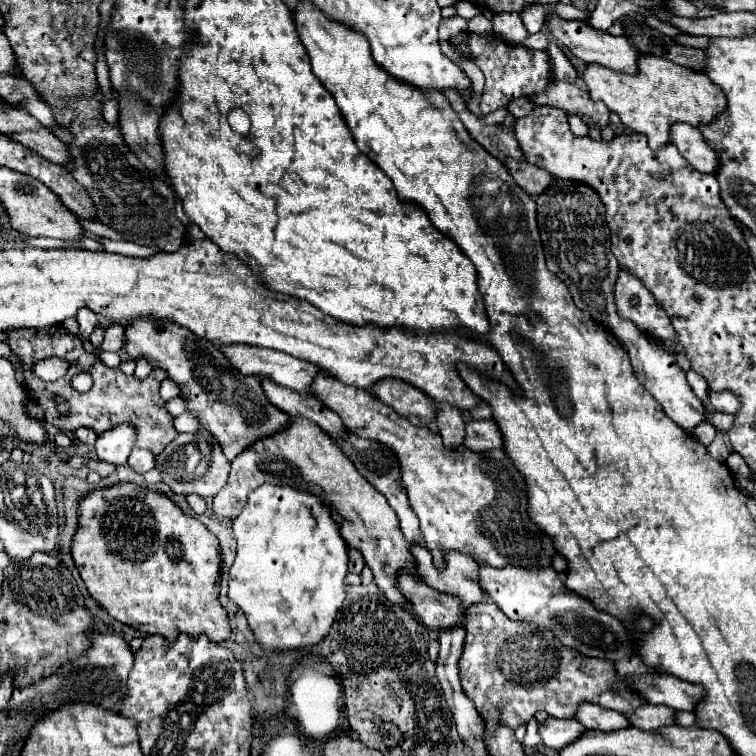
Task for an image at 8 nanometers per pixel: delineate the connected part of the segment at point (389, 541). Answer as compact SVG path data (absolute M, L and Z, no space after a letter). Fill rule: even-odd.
M292 419L286 429L264 437L248 451L240 453L232 461L232 471L226 487L214 497L214 513L224 519L236 519L244 509L244 503L248 501L248 497L242 495L248 495L262 483L288 485L320 497L320 501L328 505L332 519L336 517L336 523L340 525L340 535L348 543L348 547L362 551L364 561L372 569L374 581L384 597L398 607L406 605L406 599L398 591L396 575L402 569L414 573L414 561L410 551L406 549L408 541L398 527L398 517L392 507L388 507L384 495L380 495L356 471L356 467L352 467L352 461L330 441L330 437L320 427L308 423L308 419Z

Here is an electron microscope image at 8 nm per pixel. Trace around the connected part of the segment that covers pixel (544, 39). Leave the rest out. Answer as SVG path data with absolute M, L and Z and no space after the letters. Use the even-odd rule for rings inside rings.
M536 33L536 35L530 35L520 47L524 47L524 49L528 49L528 51L546 51L548 49L548 35L546 33Z

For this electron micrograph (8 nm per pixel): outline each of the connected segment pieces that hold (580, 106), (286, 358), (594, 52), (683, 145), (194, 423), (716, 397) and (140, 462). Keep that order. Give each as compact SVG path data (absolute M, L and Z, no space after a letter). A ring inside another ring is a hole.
M552 81L552 87L544 91L544 95L536 95L536 99L530 99L534 105L550 105L556 109L562 109L566 113L578 115L588 127L606 127L608 121L608 107L600 101L592 101L584 89L580 89L574 83L562 83Z
M222 345L220 347L222 355L232 363L232 367L236 367L242 375L252 375L252 377L260 377L260 379L270 379L282 387L294 389L298 393L308 393L310 383L316 375L316 371L320 371L314 363L308 363L304 359L296 359L288 353L282 351L272 351L272 349L264 349L264 347L252 347L252 345Z
M550 13L546 17L546 27L548 27L548 33L556 41L560 41L564 47L568 47L570 53L576 55L578 59L582 59L584 63L600 63L604 67L610 67L614 71L624 71L624 73L630 73L630 75L636 73L638 51L632 47L628 37L624 37L624 35L614 37L614 35L610 35L606 31L590 29L588 23L584 23L584 21L568 21L568 19L558 17L556 13Z
M688 123L672 125L672 145L678 147L680 155L698 171L714 173L718 167L718 153L708 147L700 131Z
M182 413L178 419L174 419L174 427L178 433L196 433L200 429L198 419L192 413Z
M726 391L709 392L710 403L715 411L722 413L734 413L740 407L740 401L734 393L726 393Z
M134 447L130 457L128 457L128 467L132 467L136 473L146 473L150 469L154 469L154 455L146 449L138 449Z

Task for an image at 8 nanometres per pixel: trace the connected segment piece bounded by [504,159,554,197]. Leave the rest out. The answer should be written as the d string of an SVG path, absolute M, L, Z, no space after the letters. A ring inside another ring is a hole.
M504 159L504 167L514 177L514 181L532 197L544 193L544 189L554 183L552 175L548 175L546 171L540 171L536 165L530 165L526 161Z

